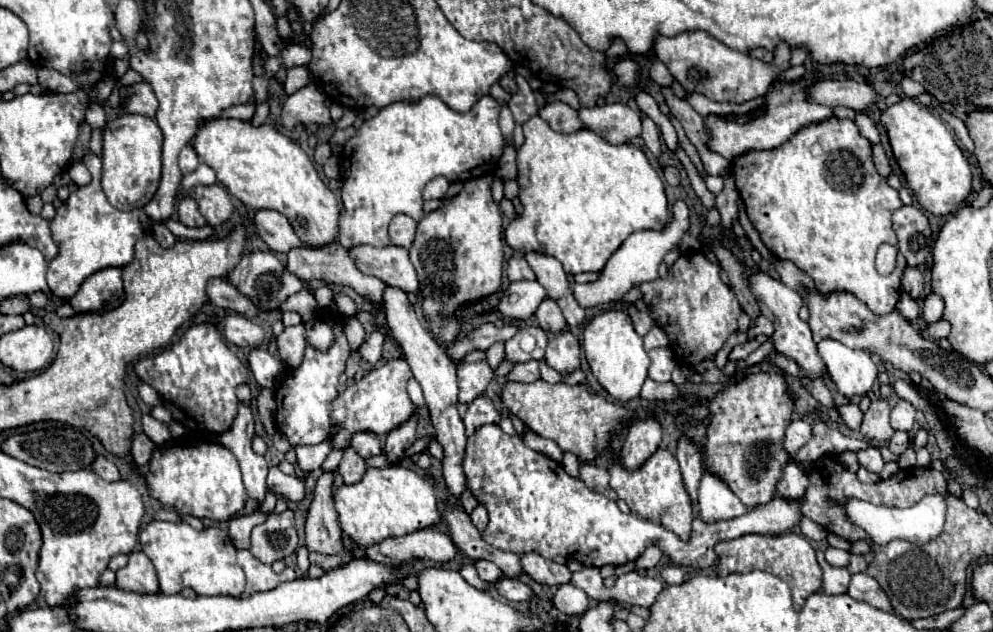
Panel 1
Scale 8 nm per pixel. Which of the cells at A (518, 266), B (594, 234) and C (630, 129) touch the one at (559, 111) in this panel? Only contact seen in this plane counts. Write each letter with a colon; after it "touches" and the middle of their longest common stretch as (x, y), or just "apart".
A: apart
B: touches (558, 130)
C: touches (581, 118)

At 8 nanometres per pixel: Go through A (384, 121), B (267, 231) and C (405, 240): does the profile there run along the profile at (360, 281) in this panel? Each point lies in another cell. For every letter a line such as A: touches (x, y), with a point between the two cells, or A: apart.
A: touches (341, 243)
B: touches (297, 247)
C: apart

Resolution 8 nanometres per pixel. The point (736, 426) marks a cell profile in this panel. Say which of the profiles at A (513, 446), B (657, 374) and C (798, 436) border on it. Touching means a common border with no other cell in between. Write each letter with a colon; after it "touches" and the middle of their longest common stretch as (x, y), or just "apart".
A: touches (761, 503)
B: apart
C: touches (782, 441)

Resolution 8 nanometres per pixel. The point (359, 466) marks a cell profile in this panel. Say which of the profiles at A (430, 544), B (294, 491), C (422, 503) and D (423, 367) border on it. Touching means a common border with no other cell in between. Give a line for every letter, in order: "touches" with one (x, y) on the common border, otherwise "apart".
A: apart
B: apart
C: touches (357, 481)
D: apart

